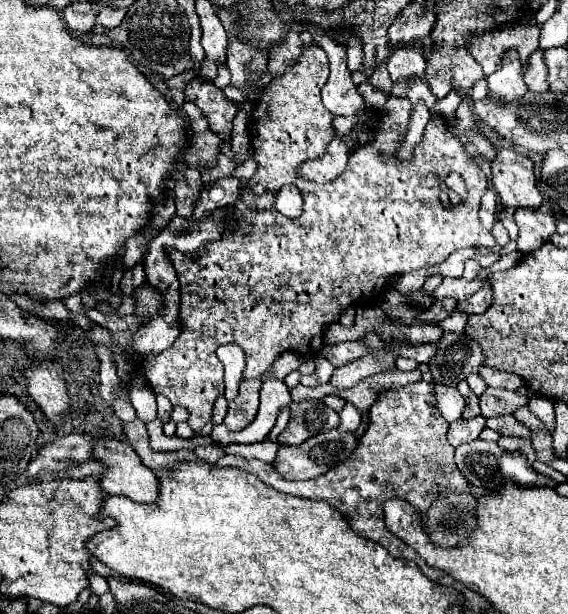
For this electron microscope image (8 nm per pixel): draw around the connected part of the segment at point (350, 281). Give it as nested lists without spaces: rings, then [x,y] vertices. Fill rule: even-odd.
[[[311,44],[311,46],[303,46],[303,52],[301,56],[297,58],[297,62],[291,64],[291,68],[273,78],[269,86],[265,86],[261,90],[261,96],[255,100],[255,108],[253,108],[253,114],[251,114],[251,120],[249,120],[249,136],[251,136],[251,144],[253,144],[253,154],[251,154],[251,160],[257,162],[257,172],[253,178],[249,180],[243,180],[241,182],[241,196],[237,198],[235,204],[227,206],[225,208],[225,230],[223,230],[223,236],[215,242],[209,242],[205,244],[199,254],[193,258],[191,254],[183,254],[171,246],[165,246],[165,254],[167,258],[171,260],[171,264],[175,266],[175,272],[177,272],[177,280],[179,280],[179,288],[181,288],[181,306],[179,306],[179,328],[181,328],[181,334],[179,338],[175,340],[175,344],[159,354],[147,354],[147,356],[131,356],[129,362],[133,362],[135,366],[139,366],[139,372],[147,378],[147,382],[151,384],[153,392],[155,394],[163,394],[171,400],[173,406],[183,406],[189,410],[189,426],[193,428],[193,432],[201,432],[201,428],[211,420],[211,410],[213,410],[213,402],[217,400],[217,396],[223,394],[225,390],[225,384],[223,384],[223,364],[219,362],[219,358],[215,356],[215,350],[219,348],[219,344],[237,344],[243,348],[243,352],[247,354],[247,366],[245,366],[245,378],[257,378],[261,376],[263,372],[267,372],[271,368],[271,364],[275,362],[275,358],[283,352],[295,352],[299,354],[303,360],[309,360],[309,358],[317,358],[319,350],[321,350],[321,340],[323,340],[323,330],[327,324],[335,322],[339,318],[339,312],[341,308],[345,306],[351,306],[351,304],[357,304],[361,300],[361,304],[373,304],[377,306],[381,302],[381,296],[383,292],[377,292],[377,290],[383,290],[385,284],[389,284],[391,278],[399,276],[399,274],[407,274],[409,270],[415,270],[415,268],[425,268],[425,266],[435,266],[439,262],[443,262],[449,254],[453,254],[455,250],[459,248],[467,248],[467,246],[483,246],[483,248],[495,248],[495,240],[491,236],[491,232],[483,230],[481,222],[479,222],[479,202],[481,202],[481,196],[487,192],[487,178],[483,174],[483,170],[479,168],[479,164],[475,162],[473,156],[469,156],[465,152],[465,146],[459,142],[459,138],[455,138],[451,132],[449,132],[449,126],[445,122],[445,118],[433,114],[431,120],[427,122],[427,128],[425,128],[425,134],[423,134],[423,140],[415,146],[413,150],[413,158],[411,160],[397,160],[397,156],[383,156],[379,152],[379,148],[375,146],[375,140],[369,140],[365,144],[359,144],[353,148],[351,156],[349,156],[349,164],[347,164],[347,170],[335,178],[333,182],[327,182],[325,186],[315,186],[311,182],[305,182],[301,178],[295,176],[295,168],[301,166],[305,160],[313,160],[317,156],[321,156],[325,152],[325,146],[327,146],[327,136],[335,136],[335,128],[333,128],[333,114],[329,110],[323,108],[323,102],[321,102],[321,88],[327,80],[327,56],[323,52],[323,48],[319,44]],[[451,172],[457,172],[463,176],[465,184],[467,184],[467,192],[469,192],[469,198],[463,200],[463,204],[459,204],[457,208],[445,208],[441,206],[441,200],[439,200],[439,182],[445,180]],[[285,184],[293,184],[299,188],[301,196],[303,196],[303,212],[301,216],[297,218],[287,218],[283,214],[277,212],[275,208],[275,196],[277,192],[281,190],[281,186]]]

